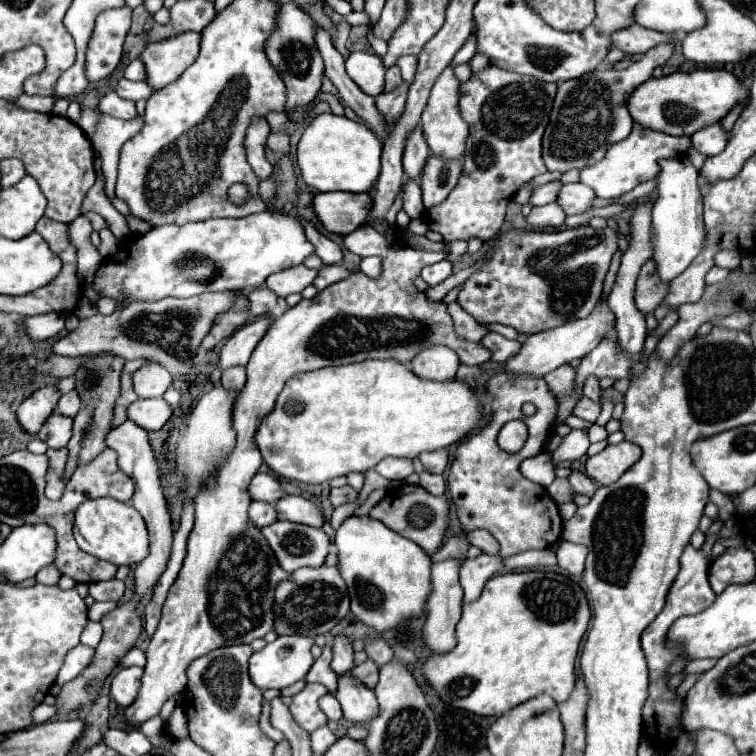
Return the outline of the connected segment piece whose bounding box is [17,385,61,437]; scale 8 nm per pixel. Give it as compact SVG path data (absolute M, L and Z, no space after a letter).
M55 385L41 387L33 395L29 395L17 409L17 423L23 427L23 431L29 433L31 437L35 437L39 433L41 425L53 413L59 397L61 395Z

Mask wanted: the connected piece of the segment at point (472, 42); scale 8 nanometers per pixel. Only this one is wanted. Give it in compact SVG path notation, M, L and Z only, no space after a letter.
M473 25L473 33L471 33L471 39L465 41L465 45L461 47L461 51L453 57L453 65L461 65L465 61L469 61L473 55L477 53L477 27Z

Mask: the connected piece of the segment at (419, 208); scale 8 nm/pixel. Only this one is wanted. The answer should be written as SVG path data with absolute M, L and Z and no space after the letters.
M405 179L405 185L403 185L403 211L411 217L411 219L417 219L421 217L423 213L423 201L421 201L421 187L417 181L411 181L411 179Z

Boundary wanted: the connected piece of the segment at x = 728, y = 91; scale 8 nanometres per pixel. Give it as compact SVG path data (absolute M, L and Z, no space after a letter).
M697 69L691 73L671 73L667 77L661 79L649 79L647 83L643 83L641 87L637 87L629 97L627 97L627 107L631 111L631 117L635 123L653 129L653 131L661 131L667 135L685 135L691 137L695 131L705 129L707 125L713 125L715 121L721 121L735 105L739 103L747 103L749 101L749 89L729 71L725 69Z

